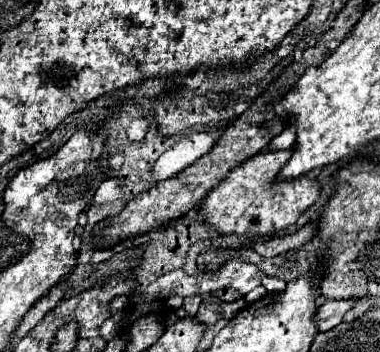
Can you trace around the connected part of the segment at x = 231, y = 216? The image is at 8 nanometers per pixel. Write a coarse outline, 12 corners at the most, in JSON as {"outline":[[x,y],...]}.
{"outline":[[289,149],[237,165],[201,201],[223,235],[265,237],[321,195],[317,179],[275,183]]}

